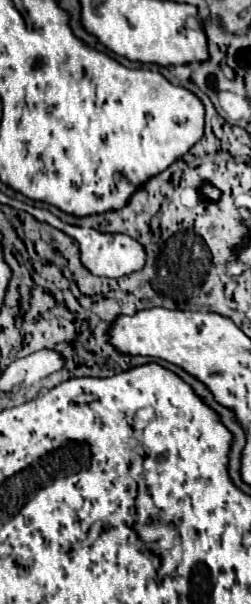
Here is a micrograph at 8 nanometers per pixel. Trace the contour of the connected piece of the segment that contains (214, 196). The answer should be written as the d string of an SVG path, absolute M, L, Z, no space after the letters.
M202 182L198 188L198 200L200 202L218 202L220 196L222 196L222 192L216 186L212 186L210 182Z

